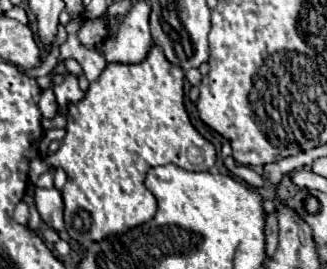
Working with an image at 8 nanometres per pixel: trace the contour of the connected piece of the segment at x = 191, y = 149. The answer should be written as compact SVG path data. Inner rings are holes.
M153 42L149 54L139 64L107 64L101 76L89 84L83 100L67 106L67 134L59 150L49 156L53 166L67 172L67 182L61 190L65 202L65 224L73 240L103 240L111 234L123 234L155 216L155 196L145 188L143 180L151 166L177 164L183 170L205 172L215 164L215 147L207 142L189 122L183 101L185 74L179 66L167 62L159 44Z

